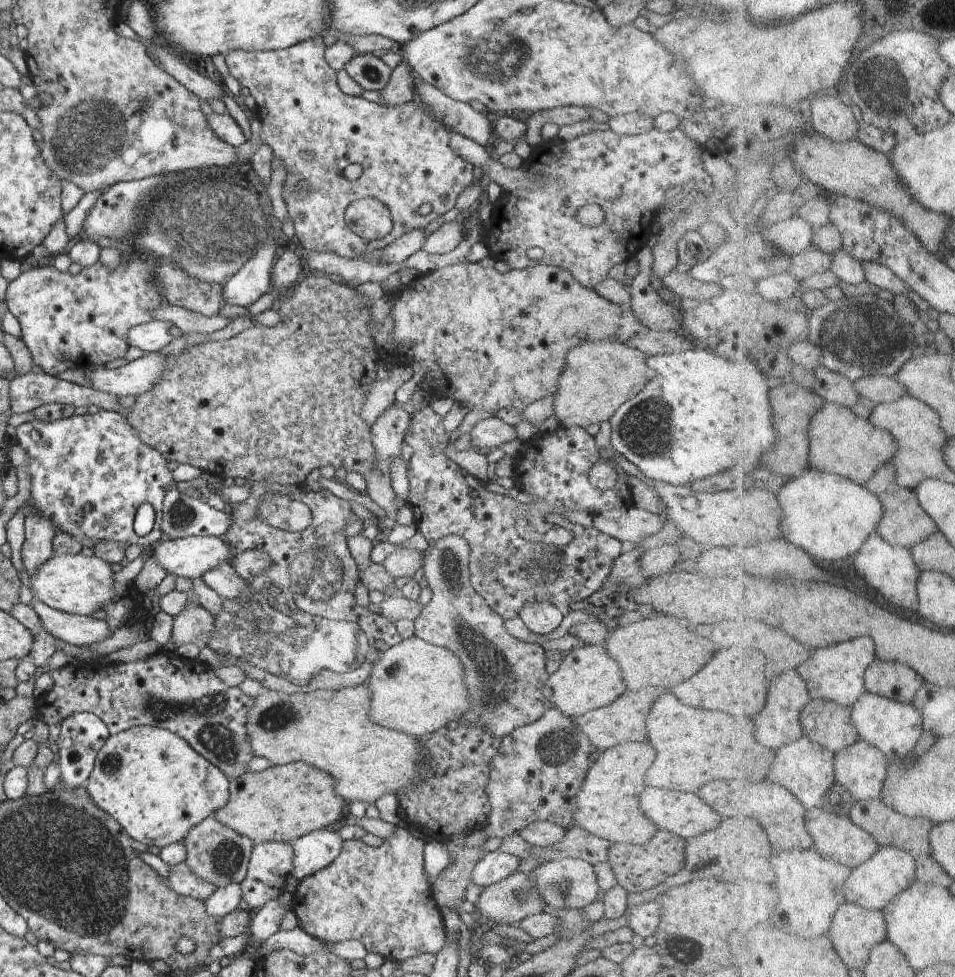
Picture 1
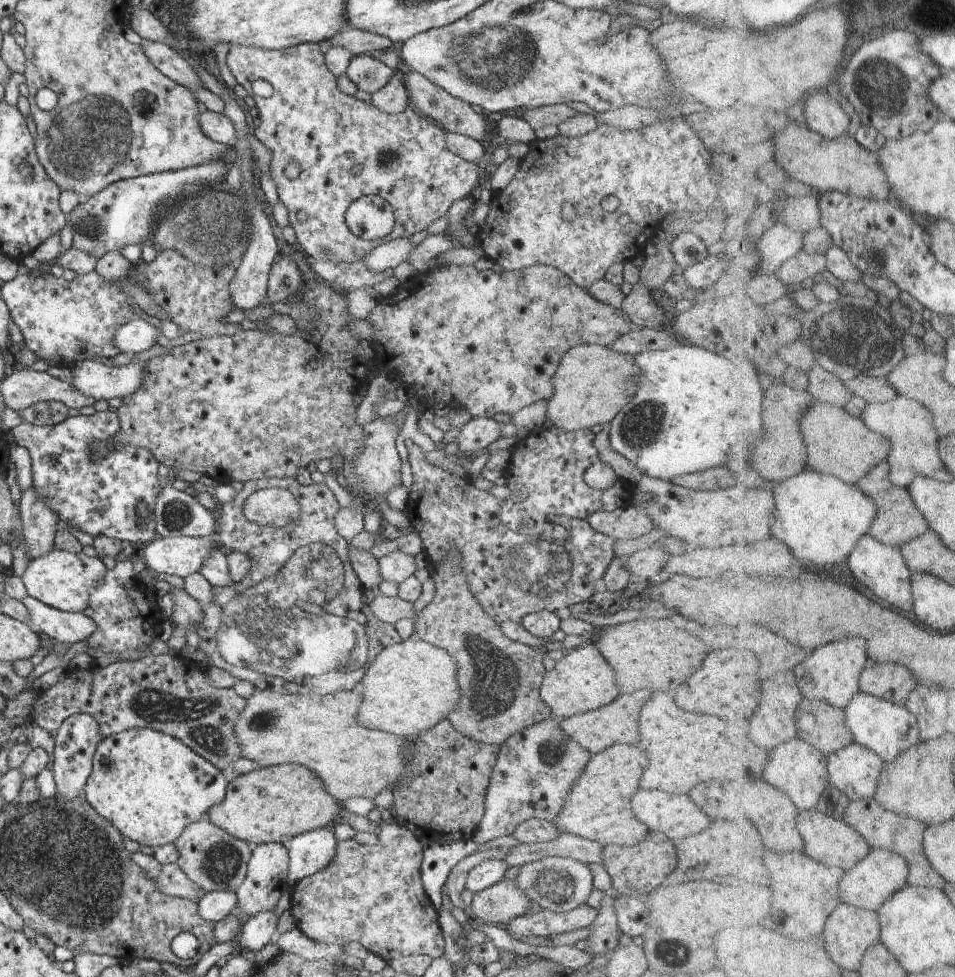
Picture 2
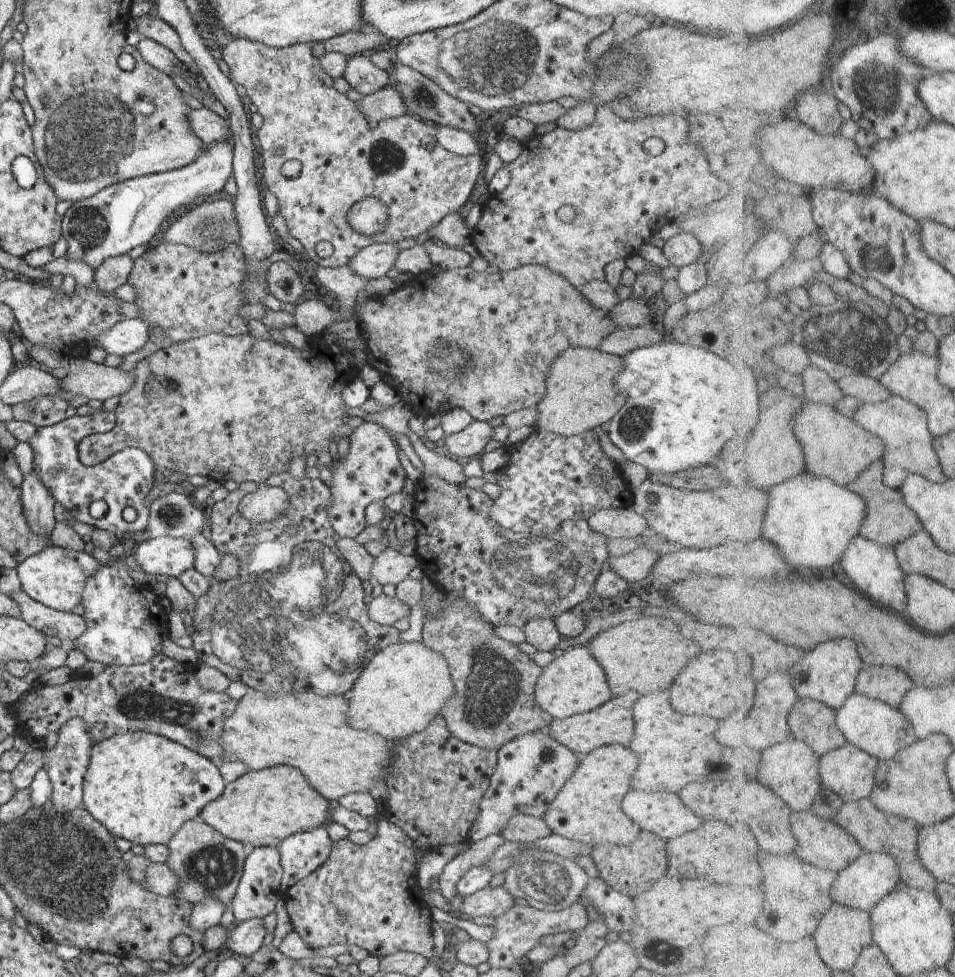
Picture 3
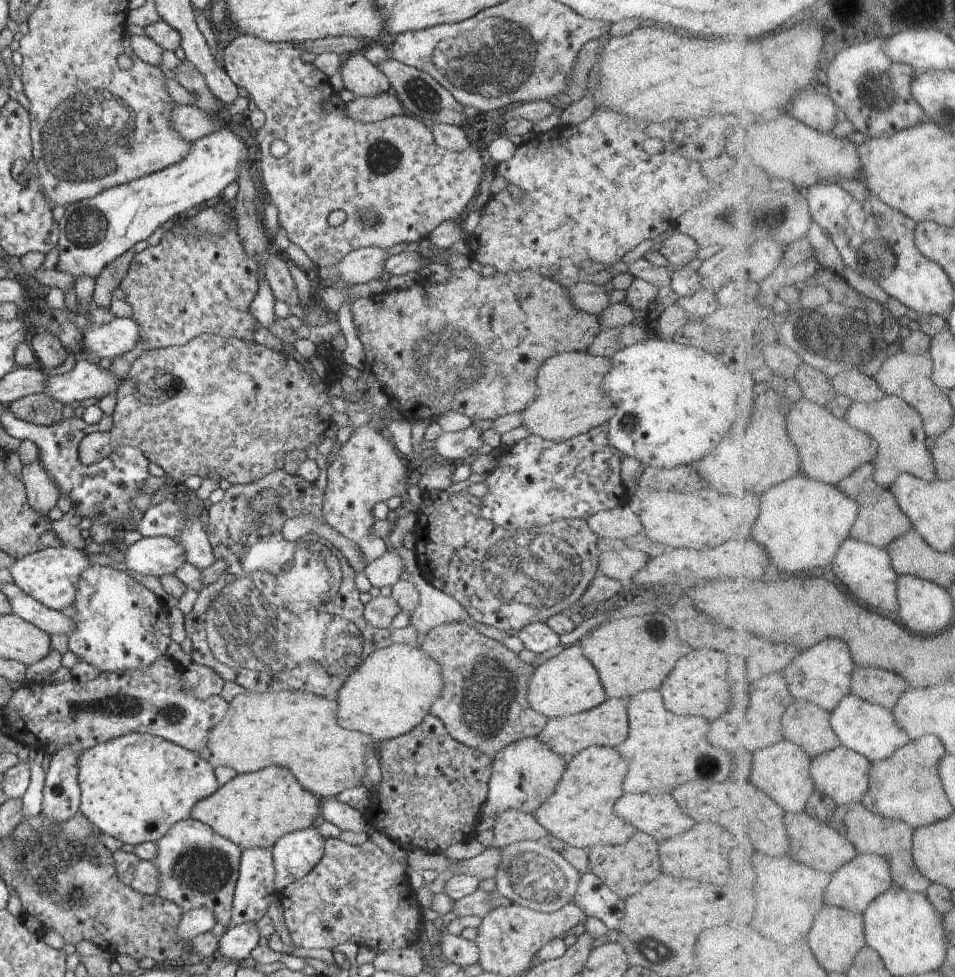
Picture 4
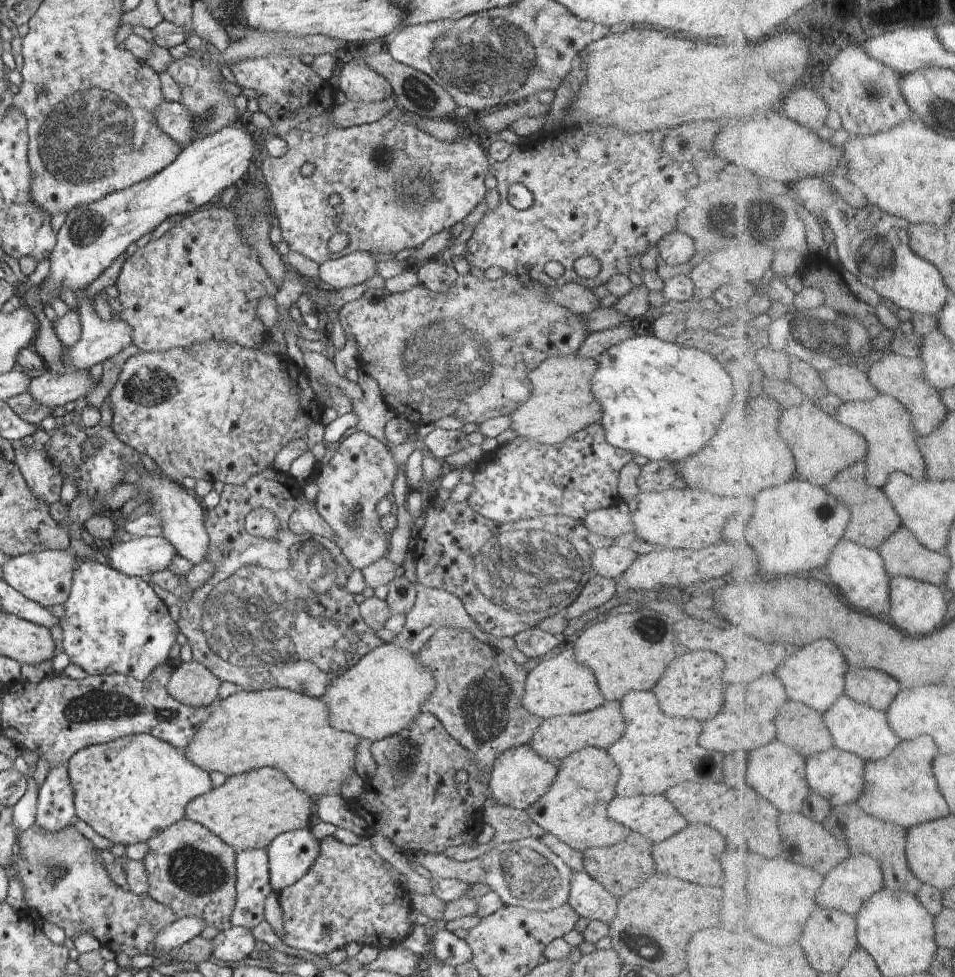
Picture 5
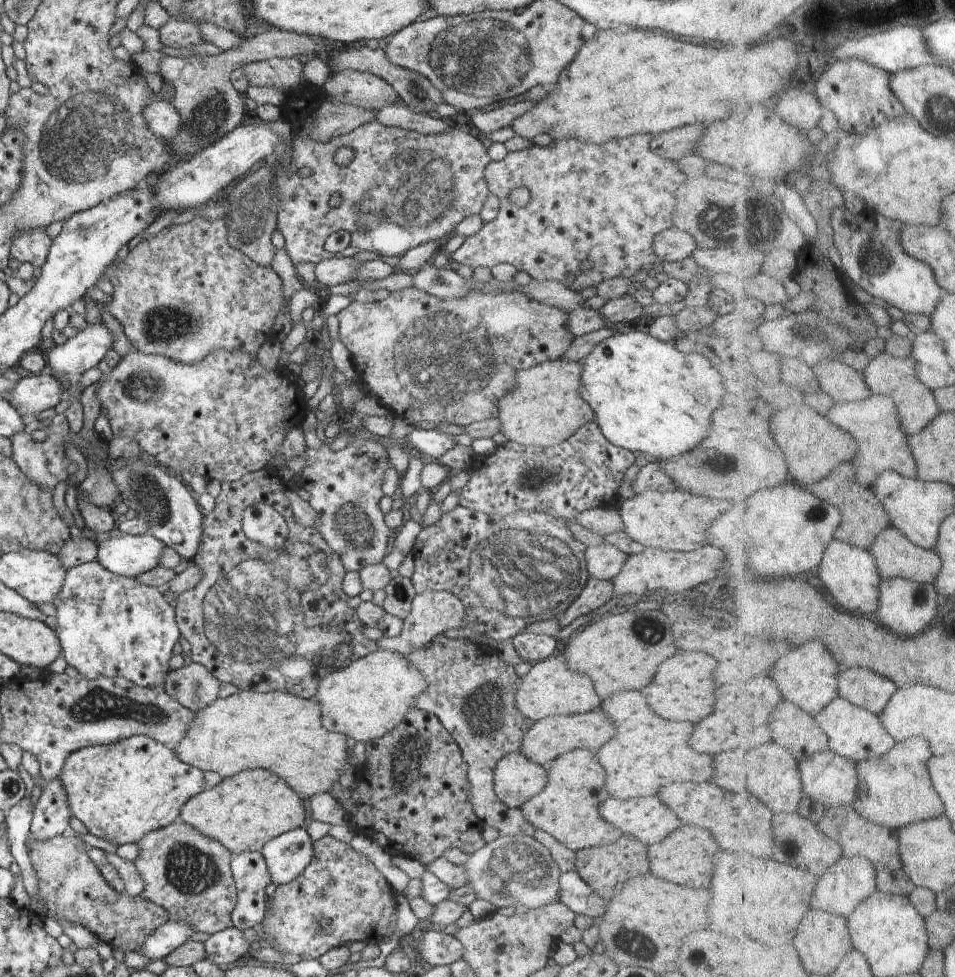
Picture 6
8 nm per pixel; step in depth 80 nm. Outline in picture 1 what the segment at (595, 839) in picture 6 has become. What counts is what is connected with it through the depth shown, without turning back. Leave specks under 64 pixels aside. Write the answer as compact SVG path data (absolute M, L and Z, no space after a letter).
M648 742L644 744L620 744L616 748L606 750L598 758L594 766L589 768L583 785L577 792L577 810L573 816L574 826L582 827L583 830L590 831L592 835L601 839L609 840L616 844L636 844L642 846L656 834L656 826L644 818L638 806L640 798L640 788L644 780L644 772L652 766L656 752L650 748Z

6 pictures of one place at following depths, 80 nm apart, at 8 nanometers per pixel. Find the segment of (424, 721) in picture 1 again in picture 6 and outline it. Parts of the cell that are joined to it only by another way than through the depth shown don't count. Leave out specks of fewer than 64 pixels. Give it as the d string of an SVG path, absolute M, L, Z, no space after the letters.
M379 648L358 660L351 661L342 669L324 674L320 678L318 692L314 699L319 702L322 724L326 730L350 737L356 742L366 743L379 739L396 728L405 719L408 711L416 708L417 696L424 692L428 685L421 670L412 665L407 656L398 651Z

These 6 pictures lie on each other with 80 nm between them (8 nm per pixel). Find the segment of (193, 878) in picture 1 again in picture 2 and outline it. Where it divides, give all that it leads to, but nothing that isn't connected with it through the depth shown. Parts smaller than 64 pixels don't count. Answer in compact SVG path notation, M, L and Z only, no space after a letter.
M178 863L163 865L159 877L155 879L157 887L167 895L192 899L197 902L206 894L205 890L192 882Z

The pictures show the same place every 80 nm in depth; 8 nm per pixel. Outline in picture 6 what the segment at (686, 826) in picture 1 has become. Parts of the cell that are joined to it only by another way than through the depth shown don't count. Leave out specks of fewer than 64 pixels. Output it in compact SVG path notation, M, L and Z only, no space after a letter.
M658 798L606 800L602 816L626 834L636 836L644 844L656 844L680 826L680 818Z

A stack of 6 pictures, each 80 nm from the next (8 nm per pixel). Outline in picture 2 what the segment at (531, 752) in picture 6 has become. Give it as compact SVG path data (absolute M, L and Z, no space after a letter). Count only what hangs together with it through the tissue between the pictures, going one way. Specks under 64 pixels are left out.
M638 690L634 694L622 694L612 704L608 704L604 708L563 719L561 727L571 739L578 740L582 744L582 748L592 752L592 754L612 746L614 742L618 742L618 744L636 744L640 740L640 734L638 734L640 710L642 710L644 702L650 696L652 696L650 690Z

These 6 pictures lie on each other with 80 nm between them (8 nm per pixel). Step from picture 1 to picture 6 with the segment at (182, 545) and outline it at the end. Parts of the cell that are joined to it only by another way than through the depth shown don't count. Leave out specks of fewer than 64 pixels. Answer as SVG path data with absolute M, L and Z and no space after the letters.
M149 532L116 536L98 543L96 560L117 575L136 578L161 564L166 547Z

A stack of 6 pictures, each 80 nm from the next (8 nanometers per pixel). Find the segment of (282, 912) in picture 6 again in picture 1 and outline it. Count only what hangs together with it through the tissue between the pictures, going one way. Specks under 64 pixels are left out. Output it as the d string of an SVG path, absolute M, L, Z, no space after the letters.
M404 827L396 828L394 836L385 838L379 847L371 847L362 839L344 841L342 852L330 866L299 882L293 893L291 910L296 914L300 928L326 945L336 941L359 940L368 953L378 953L386 961L405 961L416 955L436 955L440 952L448 938L443 916L433 899L432 886L424 871L426 841Z

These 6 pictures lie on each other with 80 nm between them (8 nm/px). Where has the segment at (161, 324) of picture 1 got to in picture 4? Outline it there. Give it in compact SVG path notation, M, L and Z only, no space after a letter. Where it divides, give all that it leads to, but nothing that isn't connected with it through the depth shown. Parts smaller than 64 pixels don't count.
M116 318L111 320L108 324L99 327L89 327L84 331L82 346L83 352L79 352L78 357L89 359L88 354L96 354L98 358L116 358L122 356L126 352L130 352L141 338L140 325L134 320L129 318Z

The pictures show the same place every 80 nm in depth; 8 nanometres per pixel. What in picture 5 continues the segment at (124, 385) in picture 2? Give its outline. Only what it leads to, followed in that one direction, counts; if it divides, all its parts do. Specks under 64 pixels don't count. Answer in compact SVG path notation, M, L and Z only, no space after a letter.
M45 369L35 374L28 392L35 401L54 408L85 397L97 383L89 369L68 369L64 374Z

